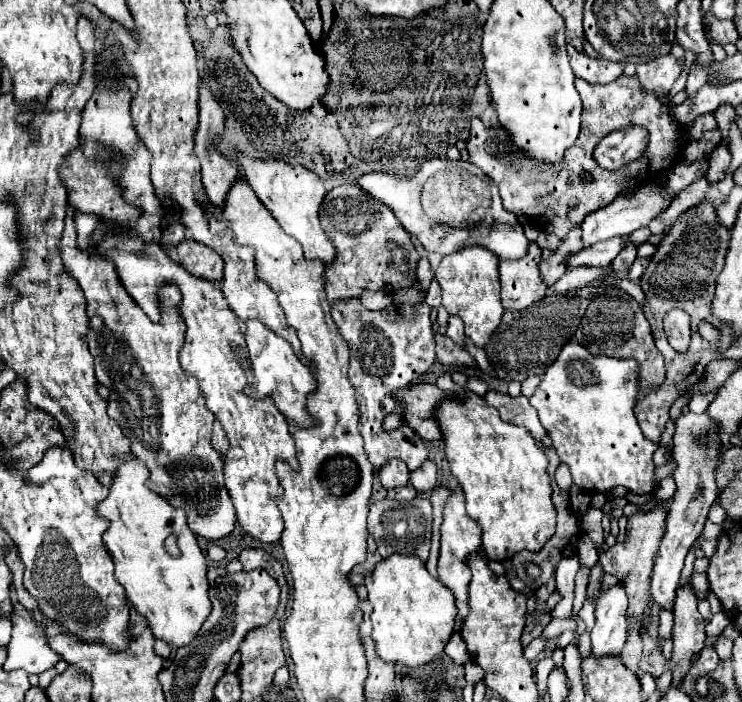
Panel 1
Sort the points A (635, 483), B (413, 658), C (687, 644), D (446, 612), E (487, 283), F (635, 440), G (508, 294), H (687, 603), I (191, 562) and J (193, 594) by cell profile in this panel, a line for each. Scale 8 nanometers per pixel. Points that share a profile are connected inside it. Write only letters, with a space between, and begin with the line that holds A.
A F
B D
C H
E
G
I J

